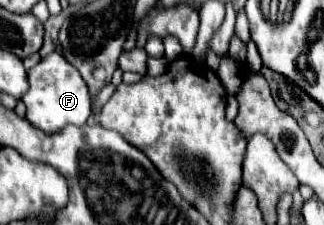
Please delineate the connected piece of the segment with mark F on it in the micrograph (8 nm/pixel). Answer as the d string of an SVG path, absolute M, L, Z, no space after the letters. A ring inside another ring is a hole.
M51 53L41 59L33 69L29 69L29 91L23 95L27 105L27 119L45 133L59 133L67 125L85 125L91 115L89 87L79 75L79 71L61 55Z

